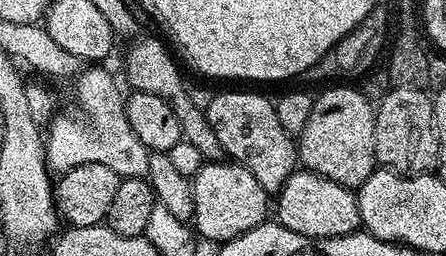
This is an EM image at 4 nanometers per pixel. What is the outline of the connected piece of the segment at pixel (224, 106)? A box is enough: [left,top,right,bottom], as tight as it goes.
[204,91,299,196]

